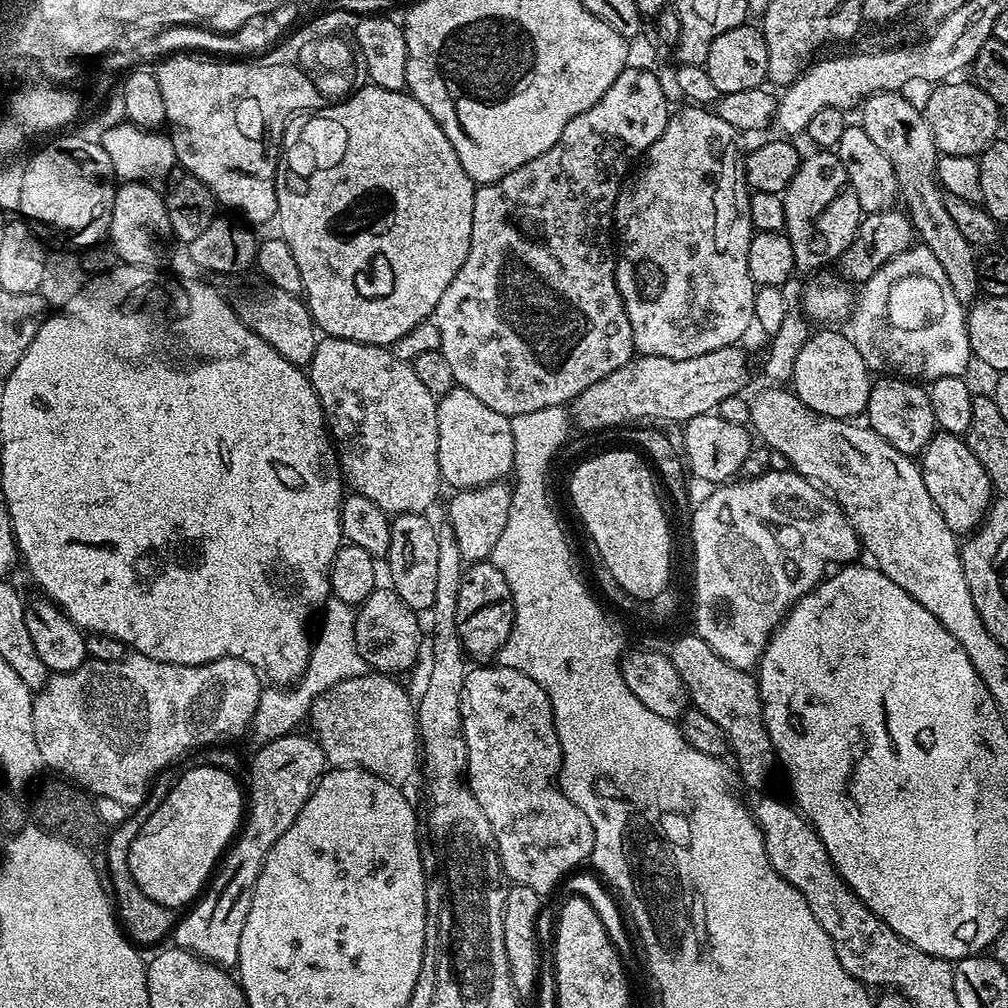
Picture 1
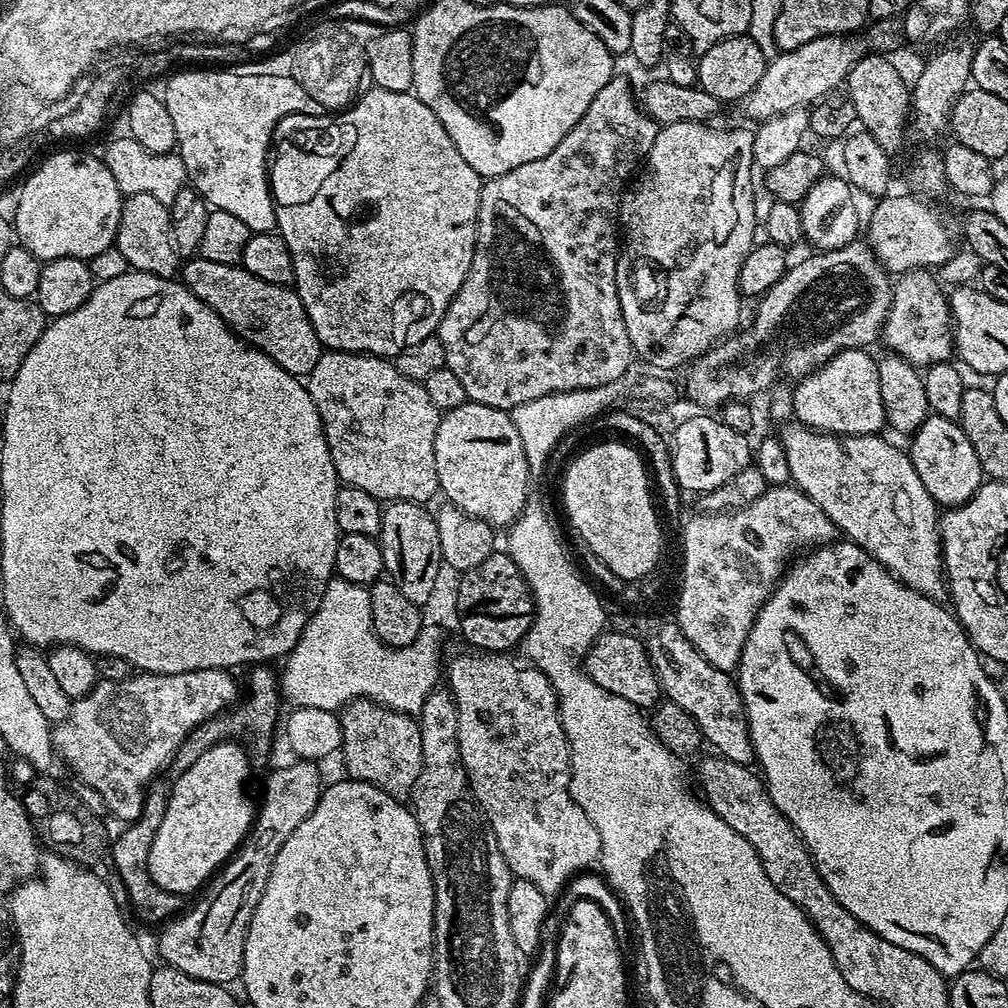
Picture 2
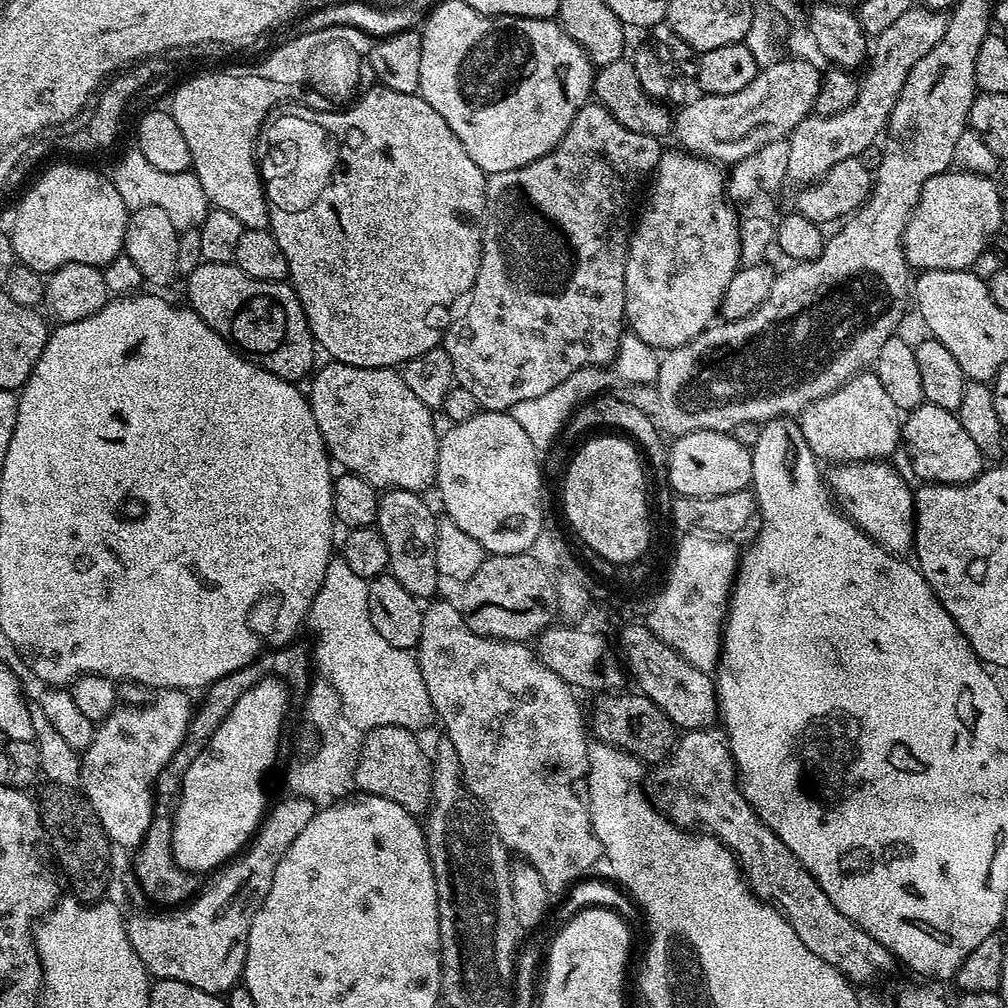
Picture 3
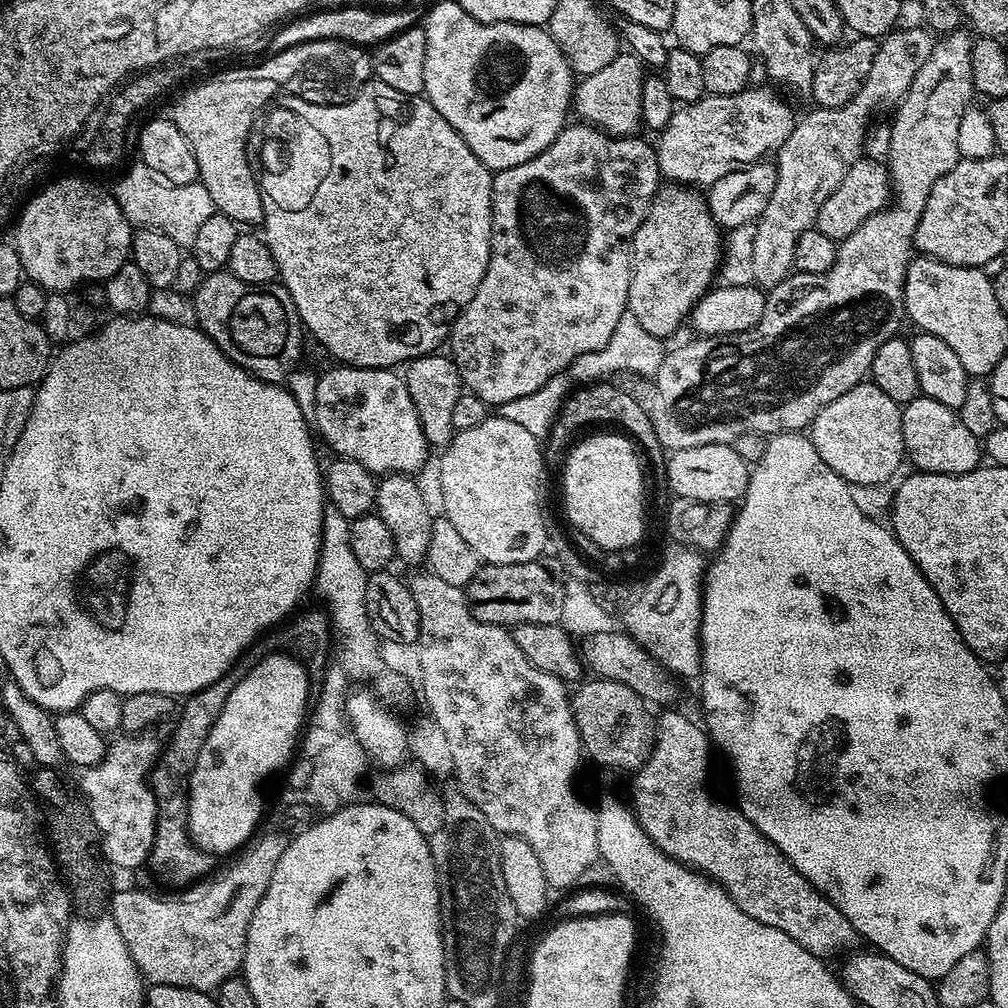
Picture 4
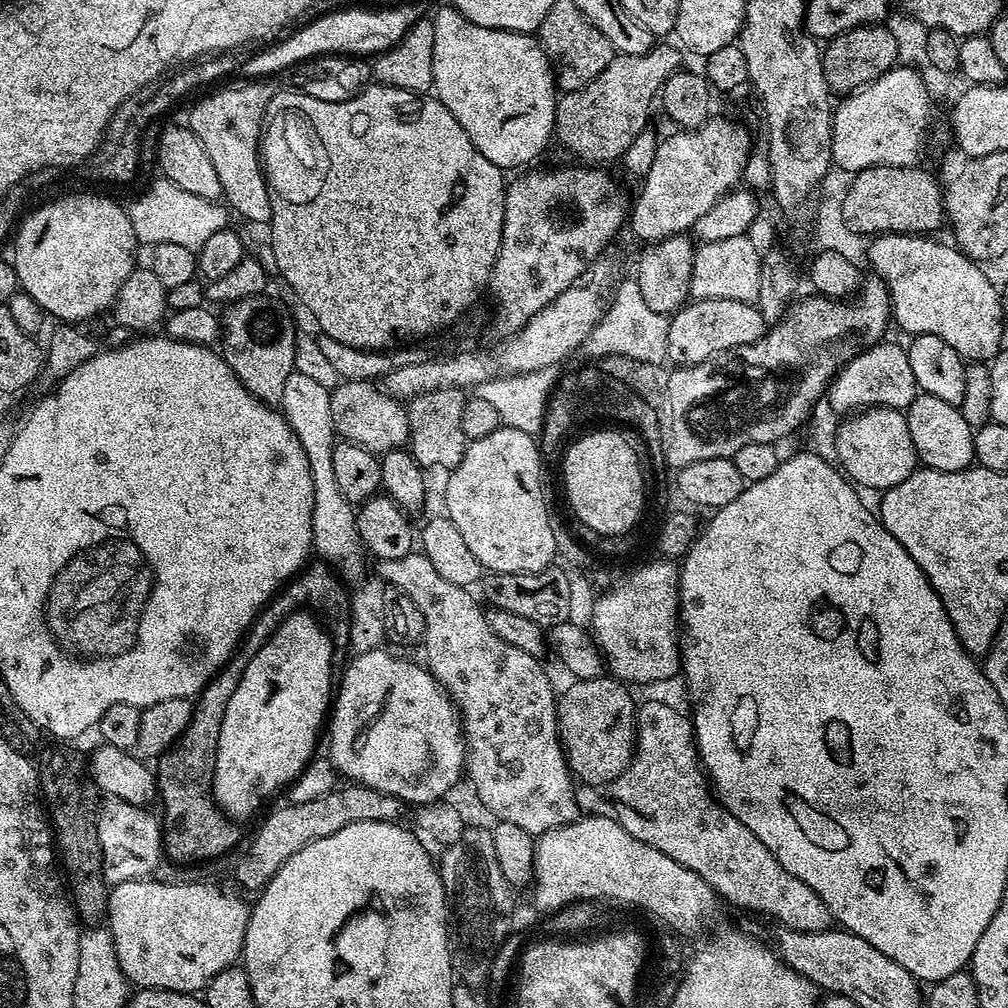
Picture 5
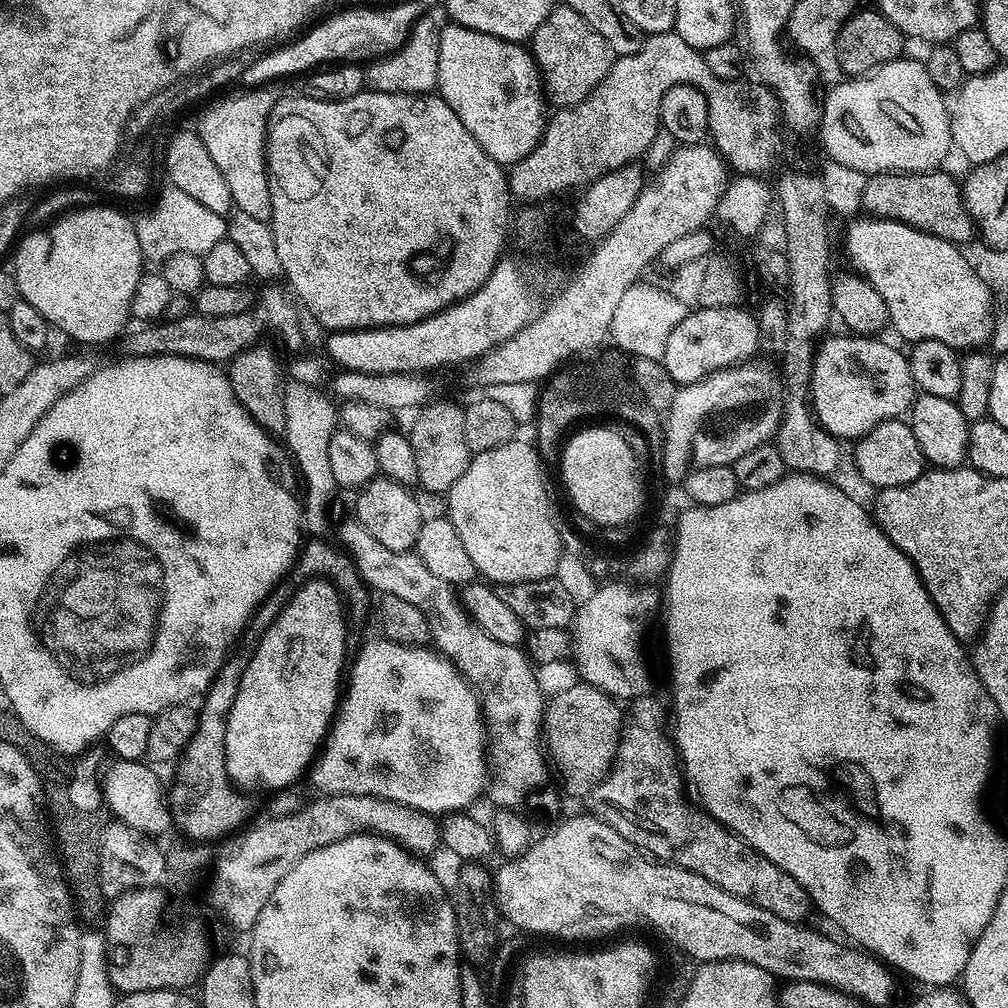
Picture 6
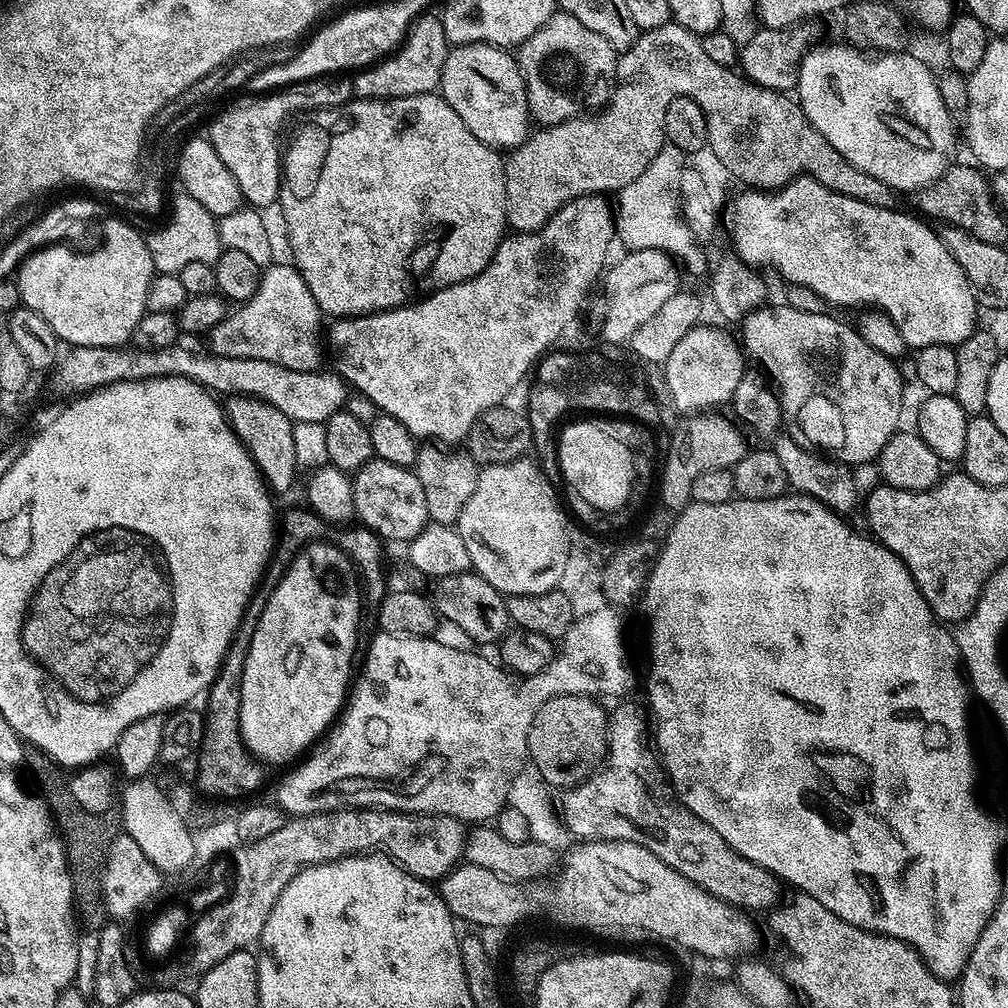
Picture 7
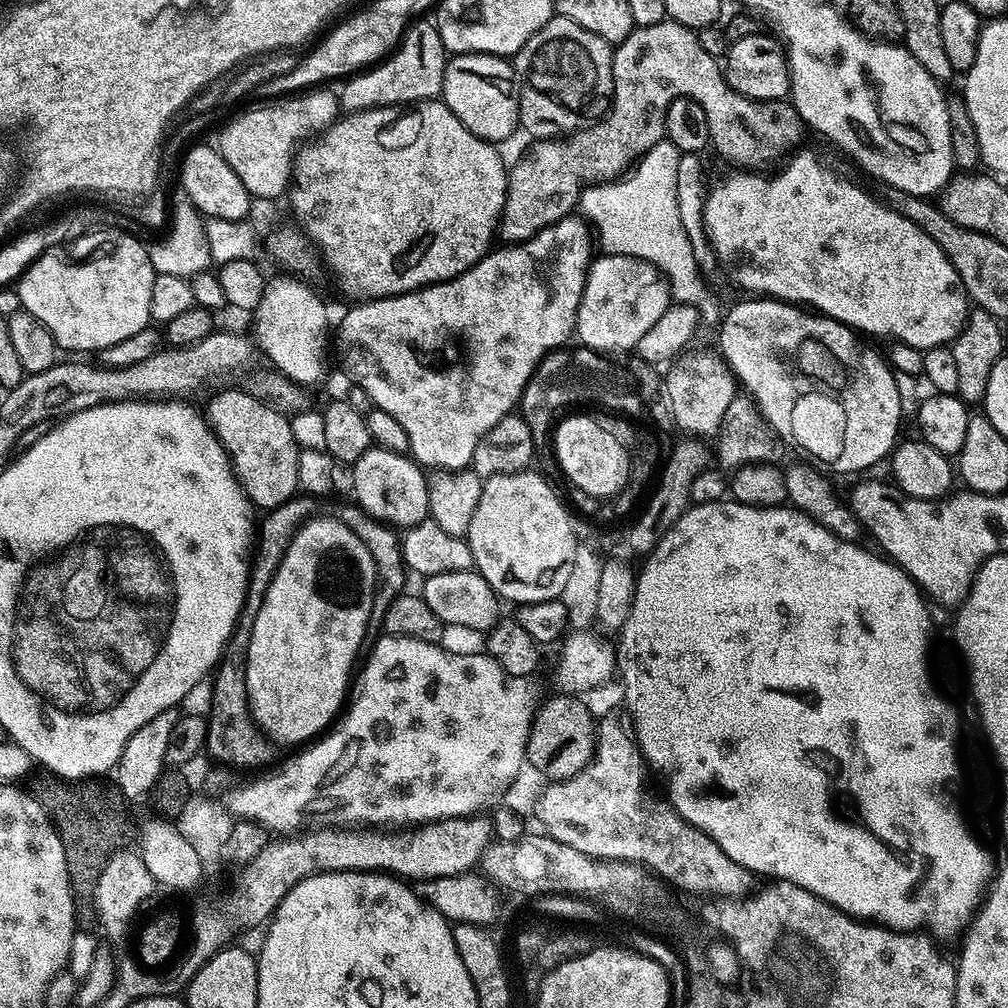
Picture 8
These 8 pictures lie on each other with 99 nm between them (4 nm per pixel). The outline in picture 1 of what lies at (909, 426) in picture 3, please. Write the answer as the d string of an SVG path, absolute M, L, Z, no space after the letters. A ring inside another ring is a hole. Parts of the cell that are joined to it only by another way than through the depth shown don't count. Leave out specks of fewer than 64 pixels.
M937 431L925 446L918 460L922 482L926 482L926 490L930 490L930 498L934 506L946 518L946 526L957 534L968 534L984 521L985 514L994 499L994 489L986 470L982 470L982 462L974 458L967 439L955 432Z

